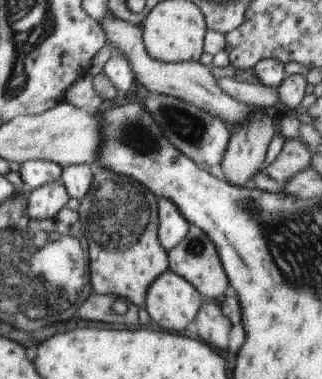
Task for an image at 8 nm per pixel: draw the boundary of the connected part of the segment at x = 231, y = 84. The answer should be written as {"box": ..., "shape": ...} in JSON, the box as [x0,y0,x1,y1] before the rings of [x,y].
{"box":[217,77,281,112],"shape":[[[235,77],[217,79],[217,84],[237,102],[243,102],[253,108],[265,109],[273,112],[281,107],[278,88],[267,86],[263,83],[249,84],[238,82]]]}

